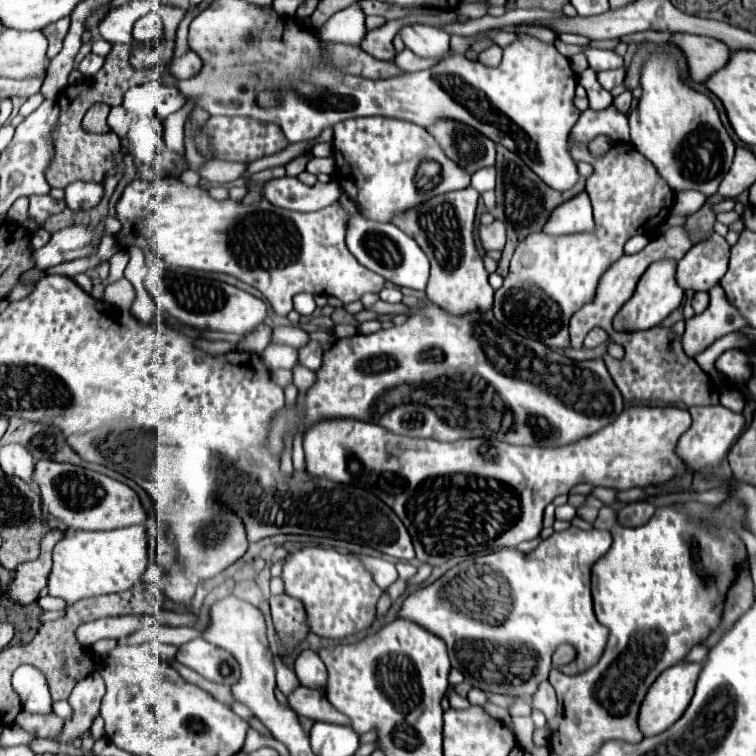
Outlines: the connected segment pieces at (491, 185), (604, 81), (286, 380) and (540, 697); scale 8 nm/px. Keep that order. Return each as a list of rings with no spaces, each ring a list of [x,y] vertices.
[[[487,167],[487,169],[477,171],[477,173],[471,177],[471,187],[477,189],[479,193],[493,191],[493,189],[495,189],[495,169],[493,169],[493,167]]]
[[[625,67],[601,71],[597,77],[599,77],[599,83],[601,83],[607,91],[611,91],[615,85],[623,85],[623,81],[625,81]]]
[[[275,369],[275,371],[271,371],[271,379],[273,379],[273,383],[277,383],[279,387],[285,389],[287,385],[293,383],[293,373],[289,369]]]
[[[543,681],[539,687],[537,687],[537,693],[533,695],[533,709],[539,709],[541,713],[545,713],[547,719],[555,717],[555,711],[557,711],[557,697],[555,697],[555,691],[551,687],[549,681]]]

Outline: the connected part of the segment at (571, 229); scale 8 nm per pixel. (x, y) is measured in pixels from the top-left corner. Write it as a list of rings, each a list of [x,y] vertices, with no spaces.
[[[587,193],[573,197],[569,203],[559,205],[549,217],[543,231],[547,235],[573,235],[573,233],[593,233],[595,229],[591,203]]]

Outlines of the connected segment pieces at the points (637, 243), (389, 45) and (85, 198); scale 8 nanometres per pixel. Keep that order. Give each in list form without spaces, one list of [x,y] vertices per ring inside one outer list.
[[[635,235],[635,237],[625,245],[625,253],[627,253],[627,255],[633,255],[633,253],[641,251],[647,243],[649,243],[649,239],[647,239],[645,235]]]
[[[415,17],[401,19],[401,21],[387,21],[383,27],[373,29],[373,31],[367,31],[367,35],[365,35],[363,43],[361,43],[361,49],[367,51],[369,55],[373,55],[375,59],[393,61],[393,59],[395,59],[393,37],[395,37],[395,33],[397,33],[405,23],[411,23],[413,19],[415,19]]]
[[[75,181],[65,187],[65,203],[69,209],[89,209],[103,197],[103,185]]]

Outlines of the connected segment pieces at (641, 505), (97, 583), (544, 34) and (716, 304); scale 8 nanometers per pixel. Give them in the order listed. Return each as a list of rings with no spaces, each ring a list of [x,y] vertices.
[[[635,501],[635,503],[627,503],[617,515],[619,515],[619,523],[625,527],[639,527],[643,523],[647,523],[651,519],[655,511],[653,503],[647,501]]]
[[[133,525],[113,531],[77,531],[63,537],[55,549],[53,549],[53,569],[49,573],[49,595],[63,597],[67,605],[75,603],[83,597],[95,597],[95,595],[109,595],[109,593],[121,593],[131,589],[135,583],[141,583],[141,575],[149,567],[149,553],[147,553],[147,527],[145,525]]]
[[[523,25],[517,29],[517,33],[529,33],[529,35],[535,35],[537,39],[541,39],[541,41],[547,41],[547,43],[553,43],[555,39],[557,39],[557,33],[555,31],[551,31],[551,29],[543,29],[543,27],[533,27],[533,29],[525,29]]]
[[[721,285],[711,287],[709,295],[709,307],[701,315],[685,321],[685,333],[681,337],[681,343],[689,357],[695,357],[703,349],[707,349],[715,339],[747,327],[737,309],[727,301]]]

